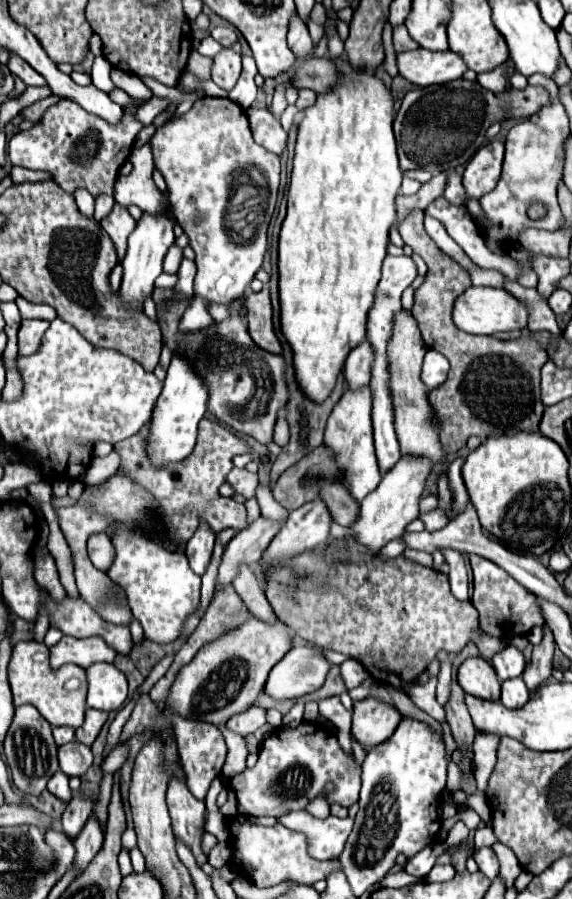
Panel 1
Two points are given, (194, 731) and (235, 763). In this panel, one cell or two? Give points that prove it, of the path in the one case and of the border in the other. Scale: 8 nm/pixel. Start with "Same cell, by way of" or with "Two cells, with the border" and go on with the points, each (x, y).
Two cells, with the border (219, 727), (221, 729), (221, 732), (223, 733), (228, 748), (227, 757), (225, 763), (223, 764), (221, 774)

